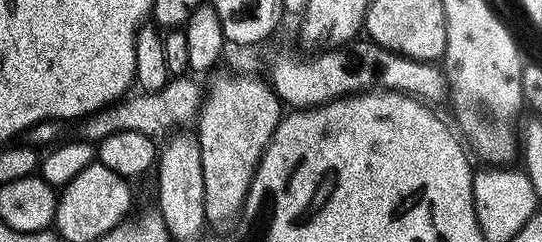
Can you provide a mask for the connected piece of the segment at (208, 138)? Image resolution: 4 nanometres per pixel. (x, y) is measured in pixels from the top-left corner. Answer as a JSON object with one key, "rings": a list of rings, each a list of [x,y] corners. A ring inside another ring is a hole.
{"rings":[[[222,73],[205,86],[196,132],[204,154],[204,207],[211,226],[226,225],[231,220],[230,225],[241,214],[253,175],[284,116],[282,101],[262,81],[246,73]]]}

